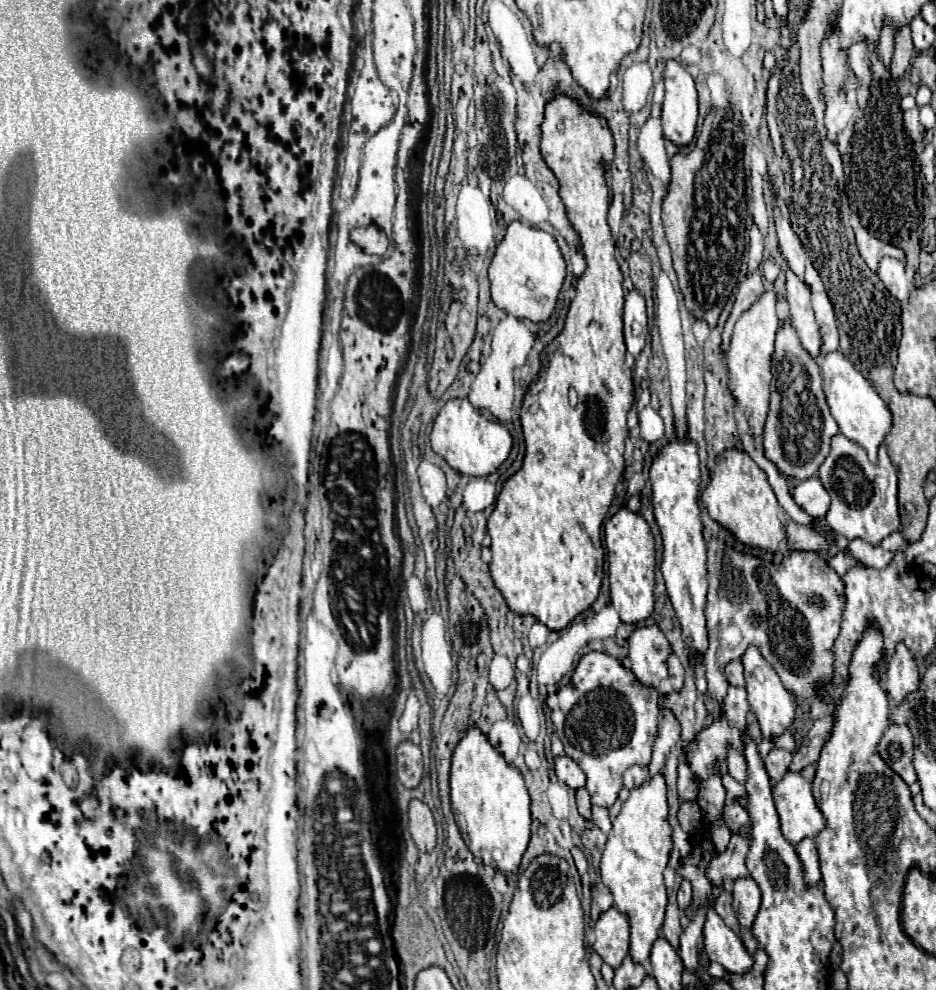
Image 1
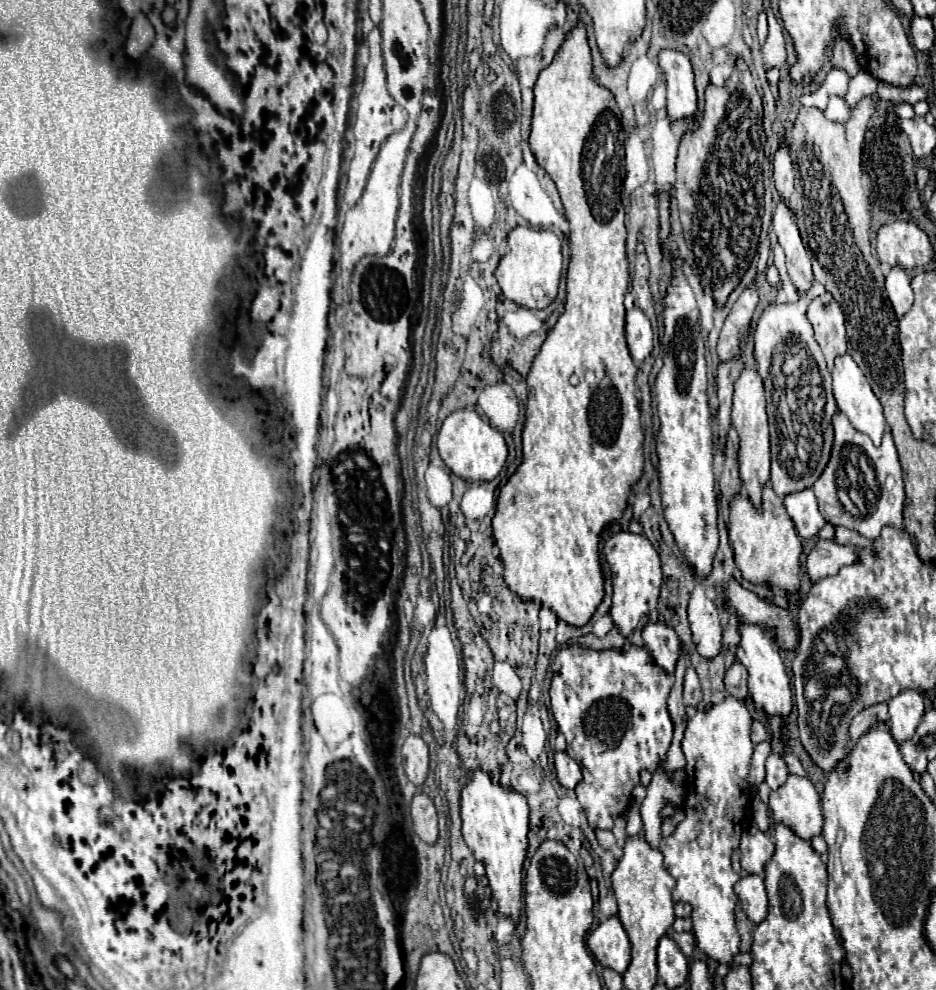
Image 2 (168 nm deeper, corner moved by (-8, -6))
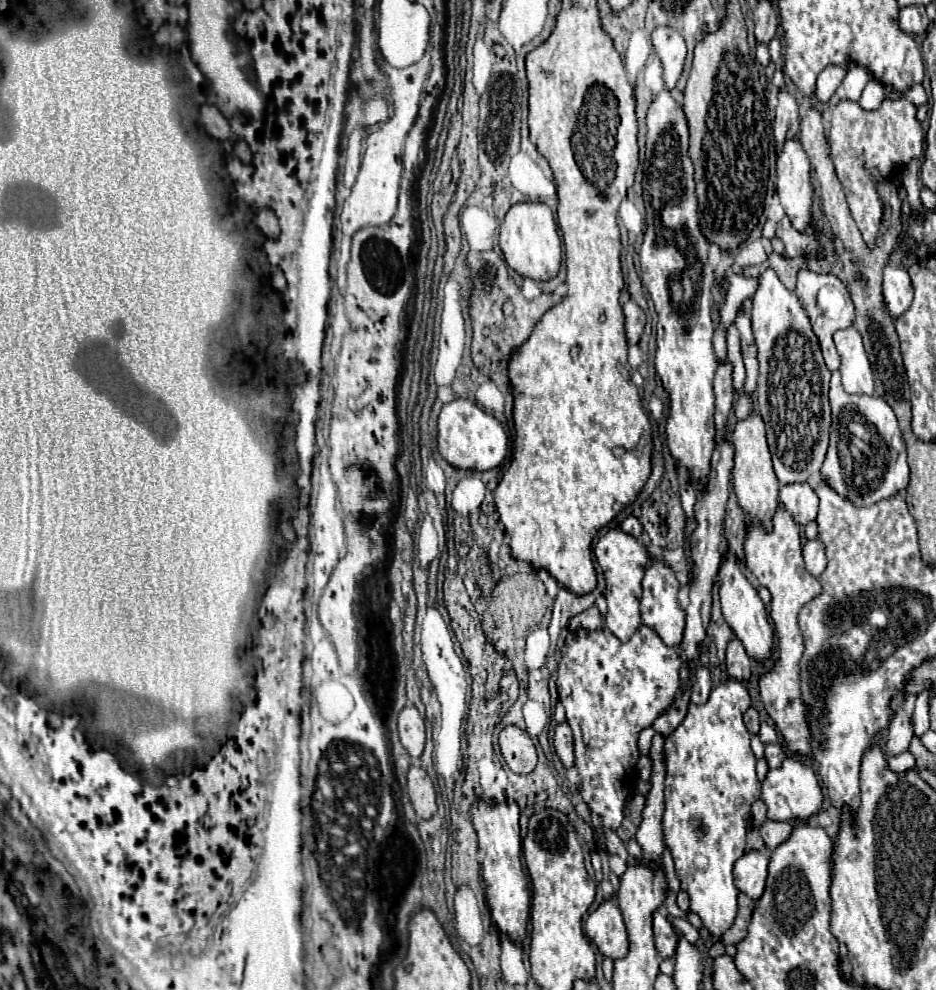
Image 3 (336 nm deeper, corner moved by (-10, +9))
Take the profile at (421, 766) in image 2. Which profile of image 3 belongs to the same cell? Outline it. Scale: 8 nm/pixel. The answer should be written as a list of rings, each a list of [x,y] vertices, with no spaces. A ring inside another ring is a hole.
[[[406,705],[398,717],[398,733],[404,749],[410,753],[410,757],[418,759],[424,751],[424,719],[420,717],[418,709],[414,705]]]

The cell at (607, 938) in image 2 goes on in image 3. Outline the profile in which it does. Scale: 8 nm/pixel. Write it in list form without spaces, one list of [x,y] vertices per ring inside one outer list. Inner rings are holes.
[[[604,901],[592,911],[584,923],[588,939],[600,949],[602,955],[622,959],[628,953],[628,933],[622,913],[614,901]]]

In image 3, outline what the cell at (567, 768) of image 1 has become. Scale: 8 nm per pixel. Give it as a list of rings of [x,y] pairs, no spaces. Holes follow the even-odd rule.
[[[566,723],[558,725],[556,727],[556,733],[554,733],[554,749],[560,757],[560,761],[564,763],[566,769],[574,767],[574,743],[572,743],[572,731]]]

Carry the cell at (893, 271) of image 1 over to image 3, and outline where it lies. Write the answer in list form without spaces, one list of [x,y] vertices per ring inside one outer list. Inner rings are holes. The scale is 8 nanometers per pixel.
[[[886,265],[884,267],[884,301],[892,317],[902,315],[912,305],[912,281],[906,269],[900,265]]]

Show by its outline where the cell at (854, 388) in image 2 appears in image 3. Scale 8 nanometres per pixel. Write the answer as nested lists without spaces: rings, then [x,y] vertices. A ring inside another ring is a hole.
[[[854,327],[836,331],[834,343],[842,361],[840,373],[842,373],[844,391],[850,395],[874,397],[874,375],[860,333]]]

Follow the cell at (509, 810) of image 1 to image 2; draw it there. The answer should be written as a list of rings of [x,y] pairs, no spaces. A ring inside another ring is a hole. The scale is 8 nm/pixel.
[[[478,770],[464,786],[462,800],[462,834],[474,858],[486,868],[492,898],[498,902],[498,914],[512,918],[518,924],[522,908],[522,864],[528,848],[528,804],[526,798],[510,788],[492,782],[488,774]]]

